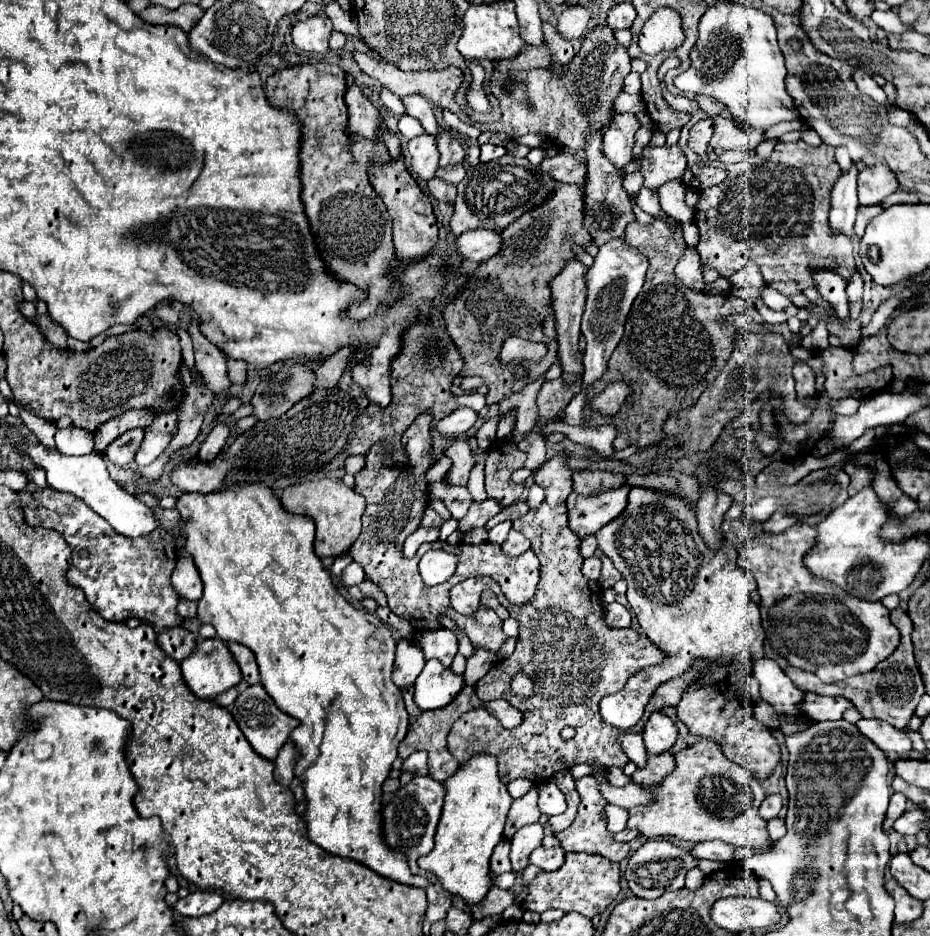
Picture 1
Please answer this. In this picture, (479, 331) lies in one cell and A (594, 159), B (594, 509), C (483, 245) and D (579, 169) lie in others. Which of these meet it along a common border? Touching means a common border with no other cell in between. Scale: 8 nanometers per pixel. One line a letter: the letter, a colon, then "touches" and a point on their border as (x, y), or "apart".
A: touches (583, 214)
B: apart
C: touches (497, 251)
D: touches (570, 183)

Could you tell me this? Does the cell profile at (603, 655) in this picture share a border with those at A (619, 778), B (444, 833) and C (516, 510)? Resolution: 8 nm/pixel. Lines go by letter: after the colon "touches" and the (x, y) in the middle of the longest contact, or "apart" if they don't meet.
A: touches (615, 766)
B: touches (495, 758)
C: touches (520, 516)

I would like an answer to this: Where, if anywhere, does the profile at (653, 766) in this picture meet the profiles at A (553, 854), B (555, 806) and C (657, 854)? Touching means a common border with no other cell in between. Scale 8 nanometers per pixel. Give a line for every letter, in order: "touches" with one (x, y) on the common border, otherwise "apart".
A: apart
B: apart
C: apart

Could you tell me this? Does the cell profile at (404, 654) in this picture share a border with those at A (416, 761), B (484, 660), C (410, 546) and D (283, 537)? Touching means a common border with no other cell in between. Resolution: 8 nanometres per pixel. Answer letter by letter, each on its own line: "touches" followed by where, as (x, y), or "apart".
A: apart
B: apart
C: apart
D: touches (393, 667)

